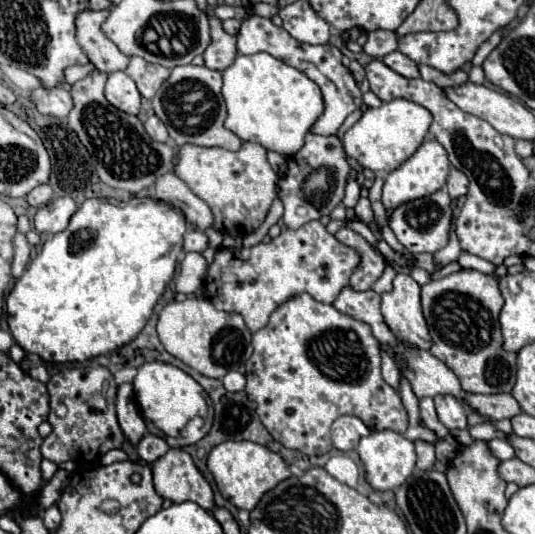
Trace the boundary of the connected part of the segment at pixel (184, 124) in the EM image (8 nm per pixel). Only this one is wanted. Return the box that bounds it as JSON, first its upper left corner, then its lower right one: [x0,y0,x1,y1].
[152,64,242,152]

